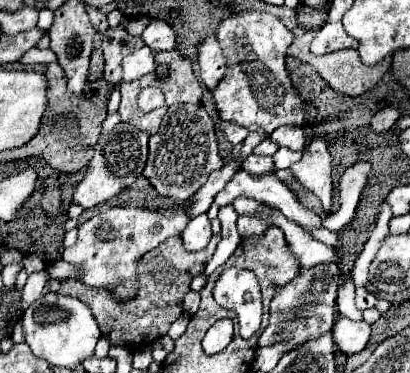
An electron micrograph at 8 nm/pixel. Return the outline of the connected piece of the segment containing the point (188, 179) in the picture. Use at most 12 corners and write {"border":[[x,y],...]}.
{"border":[[178,103],[150,137],[144,177],[186,201],[224,161],[210,115]]}

